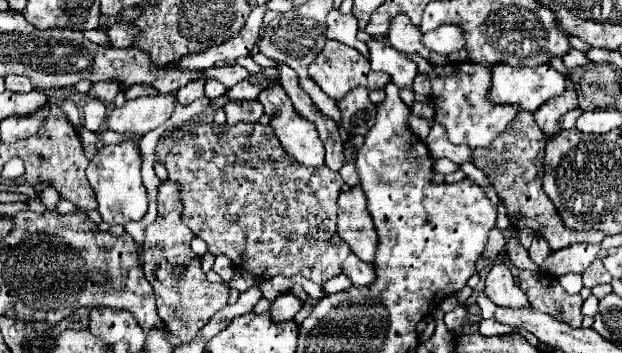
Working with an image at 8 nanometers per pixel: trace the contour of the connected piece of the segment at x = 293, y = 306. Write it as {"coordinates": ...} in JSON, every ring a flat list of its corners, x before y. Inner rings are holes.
{"coordinates":[[283,293,281,297,277,297,273,303,271,303,271,309,269,309,269,315,273,321,281,323,281,321,289,321,293,319,293,315,301,309,301,301,293,295,293,293]]}

